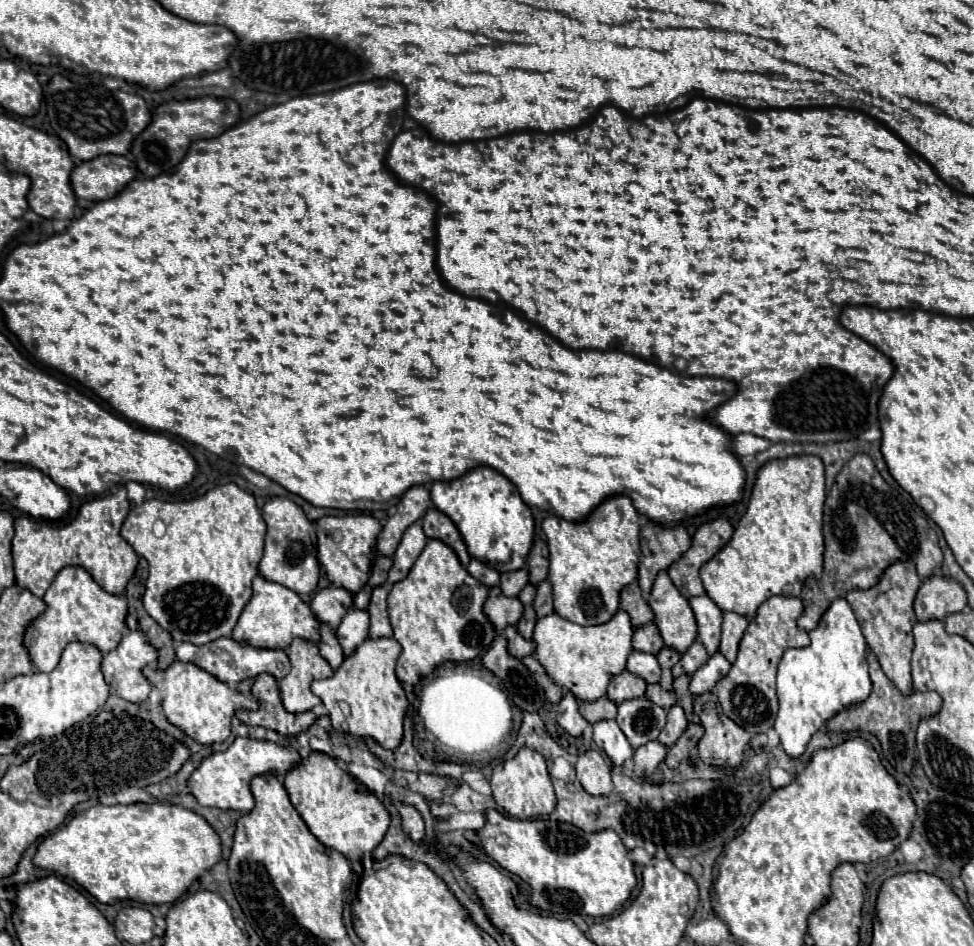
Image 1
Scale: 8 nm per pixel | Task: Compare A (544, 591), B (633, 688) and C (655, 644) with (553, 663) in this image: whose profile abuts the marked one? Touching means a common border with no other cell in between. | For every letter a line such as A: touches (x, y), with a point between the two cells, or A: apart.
A: touches (546, 615)
B: touches (612, 678)
C: touches (631, 638)

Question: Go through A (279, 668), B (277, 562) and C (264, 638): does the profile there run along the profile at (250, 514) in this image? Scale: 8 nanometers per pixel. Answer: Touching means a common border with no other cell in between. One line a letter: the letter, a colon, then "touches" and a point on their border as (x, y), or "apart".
A: touches (203, 643)
B: touches (264, 538)
C: touches (246, 604)

